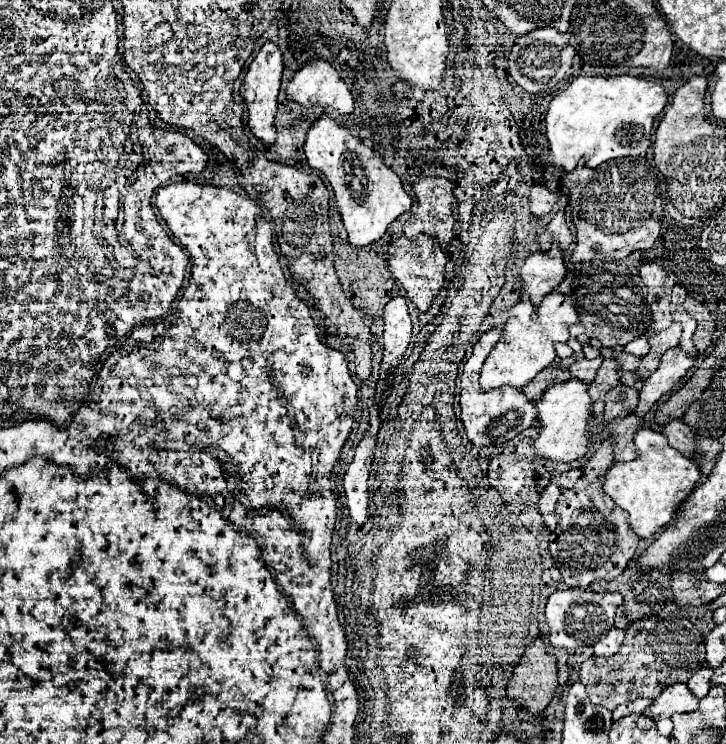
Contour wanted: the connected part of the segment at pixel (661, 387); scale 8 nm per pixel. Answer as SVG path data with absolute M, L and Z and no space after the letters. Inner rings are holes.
M672 348L660 358L660 366L656 372L652 372L644 382L638 392L638 406L634 410L636 416L644 418L648 410L664 396L668 396L674 386L688 374L688 370L694 366L694 358L684 354L682 348Z

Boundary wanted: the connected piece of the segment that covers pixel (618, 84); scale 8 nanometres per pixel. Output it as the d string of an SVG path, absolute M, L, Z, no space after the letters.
M634 76L576 78L576 92L572 92L572 86L574 84L568 84L568 88L552 98L545 116L554 168L572 172L580 160L584 160L588 168L596 168L612 158L644 156L648 152L654 120L668 100L662 86L650 80L634 80Z

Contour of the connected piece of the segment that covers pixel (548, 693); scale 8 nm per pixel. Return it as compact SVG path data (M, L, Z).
M533 637L522 654L520 664L517 663L517 666L514 666L513 662L510 664L510 667L515 669L507 682L505 691L507 699L515 700L519 703L518 708L526 708L528 714L536 714L536 710L544 710L550 704L550 700L554 698L554 690L558 684L558 676L556 676L558 668L556 668L556 658L550 650L552 648L548 644L544 644L544 640L540 637L536 639Z

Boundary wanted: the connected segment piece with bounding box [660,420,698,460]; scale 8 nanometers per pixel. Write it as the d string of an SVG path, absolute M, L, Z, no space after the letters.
M670 420L666 426L662 426L660 432L668 438L668 442L674 448L680 448L688 458L698 460L696 458L696 444L694 444L696 434L682 420Z

